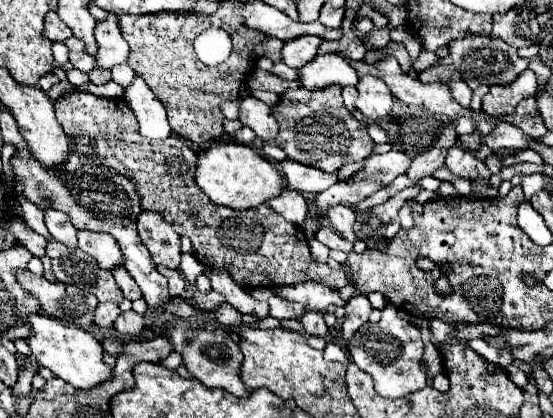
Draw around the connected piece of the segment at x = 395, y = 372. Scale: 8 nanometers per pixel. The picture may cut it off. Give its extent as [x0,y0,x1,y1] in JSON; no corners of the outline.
[350,306,426,398]

